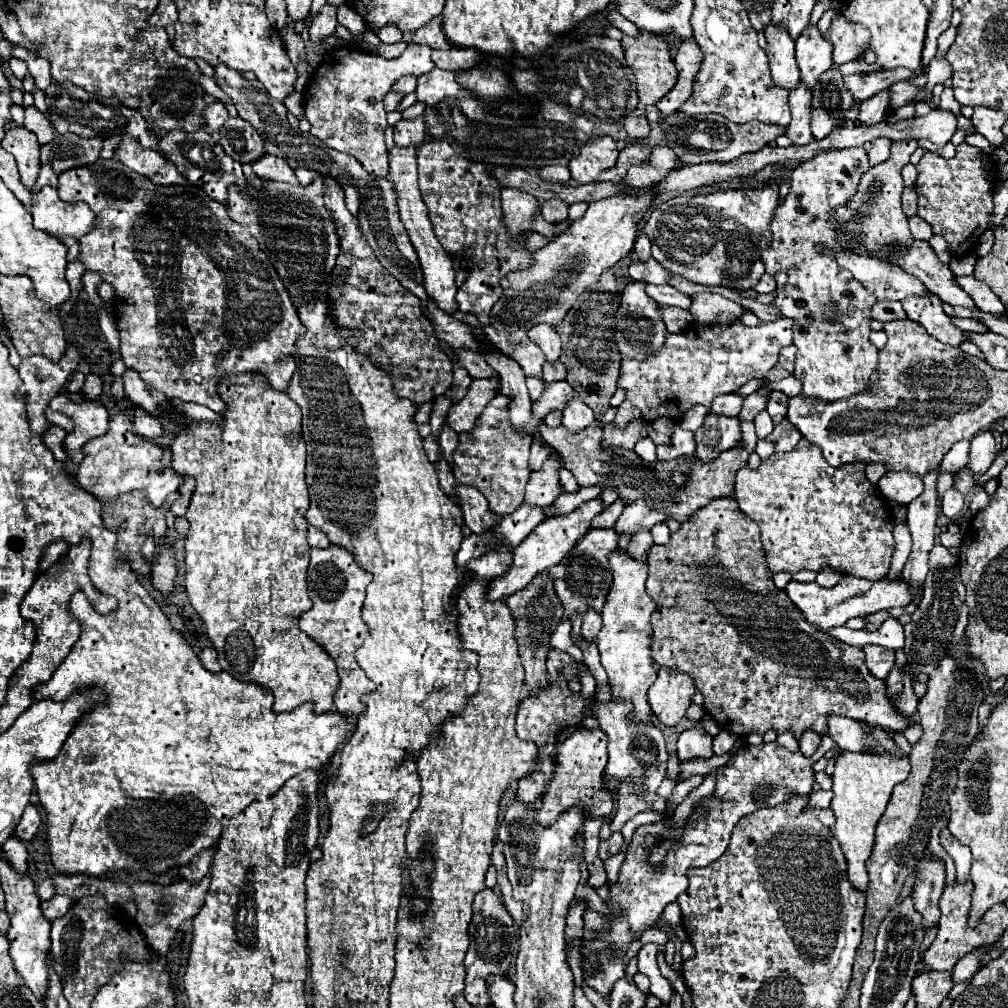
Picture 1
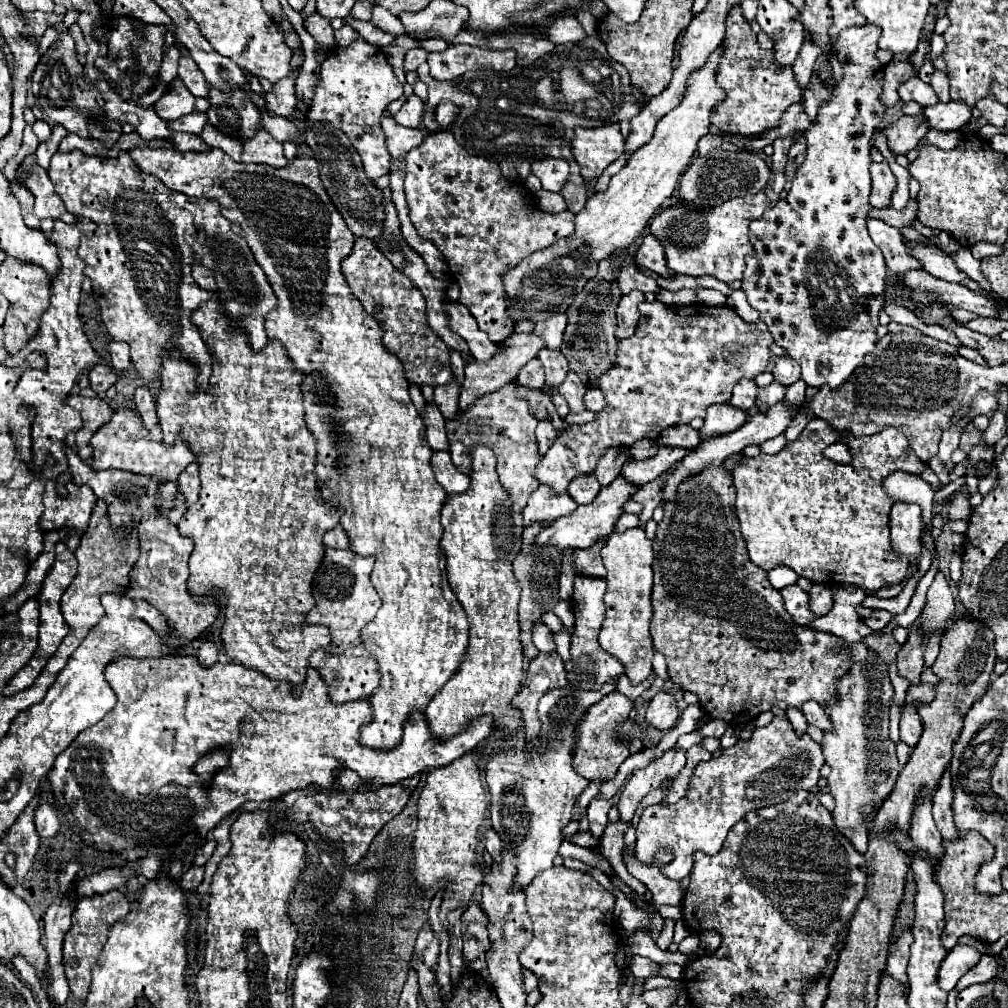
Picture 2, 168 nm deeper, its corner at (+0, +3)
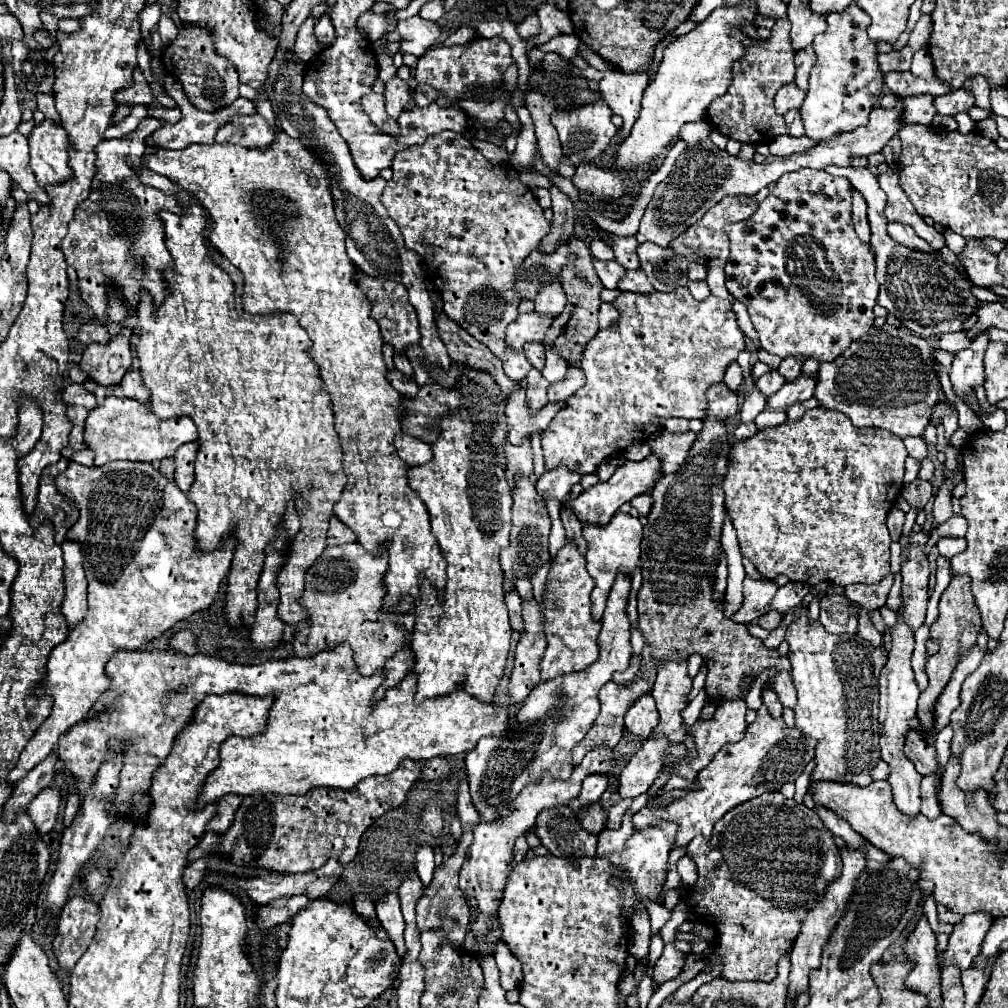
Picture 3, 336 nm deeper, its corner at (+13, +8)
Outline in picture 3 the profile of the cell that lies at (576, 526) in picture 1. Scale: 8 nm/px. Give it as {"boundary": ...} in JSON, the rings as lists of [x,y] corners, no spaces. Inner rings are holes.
{"boundary":[[[649,454],[649,456],[647,456],[645,460],[641,460],[641,462],[625,462],[623,466],[619,466],[619,468],[615,470],[615,474],[609,478],[609,482],[605,482],[605,484],[601,484],[601,482],[595,484],[593,488],[585,490],[579,498],[565,502],[565,506],[571,508],[571,510],[579,516],[579,520],[581,520],[583,526],[585,526],[585,524],[607,524],[607,522],[613,518],[613,514],[615,514],[625,502],[631,502],[635,496],[649,494],[651,488],[657,484],[657,478],[661,478],[661,476],[663,476],[663,474],[661,474],[661,456]]]}

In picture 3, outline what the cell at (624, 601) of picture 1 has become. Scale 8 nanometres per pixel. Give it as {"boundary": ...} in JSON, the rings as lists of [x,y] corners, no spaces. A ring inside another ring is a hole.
{"boundary":[[[615,512],[613,520],[601,528],[591,526],[583,528],[583,536],[587,540],[587,572],[591,574],[591,578],[595,580],[595,590],[591,594],[591,602],[593,602],[593,618],[601,620],[603,610],[605,610],[605,602],[611,590],[611,584],[617,576],[617,572],[625,572],[625,574],[633,574],[633,570],[639,564],[639,554],[641,554],[641,532],[643,526],[639,522],[639,518],[633,518],[631,514],[625,512]]]}

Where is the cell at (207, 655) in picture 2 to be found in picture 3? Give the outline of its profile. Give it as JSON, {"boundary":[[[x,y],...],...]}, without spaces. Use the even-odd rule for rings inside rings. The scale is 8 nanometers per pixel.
{"boundary":[[[179,630],[173,634],[173,638],[169,640],[169,650],[171,652],[181,652],[181,654],[195,654],[195,634],[191,630]]]}

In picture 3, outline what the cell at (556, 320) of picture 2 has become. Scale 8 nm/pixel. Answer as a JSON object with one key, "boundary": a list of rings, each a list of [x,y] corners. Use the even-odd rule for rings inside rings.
{"boundary":[[[553,280],[553,284],[541,288],[535,296],[535,312],[543,316],[559,316],[565,308],[565,292],[561,288],[559,280]]]}

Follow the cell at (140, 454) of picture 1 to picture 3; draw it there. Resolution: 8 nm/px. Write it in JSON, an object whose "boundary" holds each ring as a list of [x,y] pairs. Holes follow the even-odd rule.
{"boundary":[[[105,398],[103,404],[93,408],[85,422],[85,442],[87,448],[95,452],[95,464],[103,466],[113,460],[137,460],[137,462],[155,462],[161,458],[169,458],[175,450],[185,444],[197,440],[197,428],[191,418],[169,418],[157,420],[149,406],[143,406],[129,398]]]}

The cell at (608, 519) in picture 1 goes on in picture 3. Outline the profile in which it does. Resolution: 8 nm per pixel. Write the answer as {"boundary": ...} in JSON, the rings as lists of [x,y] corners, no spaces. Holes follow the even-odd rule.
{"boundary":[[[643,494],[643,496],[637,496],[637,498],[633,498],[633,500],[631,500],[631,506],[633,506],[633,508],[637,508],[637,510],[639,510],[639,514],[643,514],[643,516],[647,516],[647,514],[649,514],[651,504],[653,504],[653,498],[651,498],[649,494]]]}

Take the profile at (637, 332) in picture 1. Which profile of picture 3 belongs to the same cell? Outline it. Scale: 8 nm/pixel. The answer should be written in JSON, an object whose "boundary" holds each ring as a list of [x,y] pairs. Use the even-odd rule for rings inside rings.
{"boundary":[[[603,302],[603,304],[599,306],[599,328],[607,328],[607,326],[615,324],[617,320],[619,320],[619,312],[617,312],[617,308],[615,308],[613,304]]]}

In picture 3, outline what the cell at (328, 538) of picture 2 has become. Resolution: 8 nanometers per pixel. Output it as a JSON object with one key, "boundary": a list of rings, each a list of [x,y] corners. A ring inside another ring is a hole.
{"boundary":[[[331,516],[329,522],[329,532],[327,532],[327,544],[329,546],[337,546],[337,544],[345,544],[345,542],[357,542],[357,536],[353,536],[353,530],[347,528],[341,520],[337,520],[337,516]]]}

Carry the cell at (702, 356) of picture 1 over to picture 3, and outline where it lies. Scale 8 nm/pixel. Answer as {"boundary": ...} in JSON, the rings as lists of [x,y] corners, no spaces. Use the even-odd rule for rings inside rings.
{"boundary":[[[677,288],[673,292],[649,292],[649,294],[635,294],[635,292],[621,292],[617,296],[617,300],[613,302],[613,306],[621,312],[621,318],[617,320],[617,324],[613,324],[613,328],[605,328],[605,330],[599,330],[583,348],[583,358],[581,358],[581,368],[585,372],[585,378],[587,378],[587,384],[575,392],[573,398],[567,400],[567,406],[561,408],[555,416],[555,420],[551,420],[551,424],[547,426],[545,434],[541,436],[541,446],[543,446],[543,452],[545,452],[545,468],[551,470],[551,468],[557,468],[559,464],[565,464],[567,468],[571,468],[573,472],[579,472],[579,474],[591,474],[597,470],[597,466],[605,460],[605,458],[611,458],[611,456],[617,456],[621,454],[627,446],[631,446],[633,442],[639,442],[639,440],[647,440],[651,434],[655,434],[657,430],[663,430],[663,424],[665,420],[669,418],[687,418],[687,420],[703,420],[705,418],[705,392],[711,384],[717,384],[723,380],[723,372],[725,368],[737,360],[737,354],[741,350],[745,350],[745,334],[741,332],[741,328],[737,326],[737,320],[735,320],[735,312],[733,312],[733,306],[729,300],[723,300],[723,298],[717,298],[717,296],[709,296],[707,300],[703,302],[697,302],[691,292],[687,288]]]}

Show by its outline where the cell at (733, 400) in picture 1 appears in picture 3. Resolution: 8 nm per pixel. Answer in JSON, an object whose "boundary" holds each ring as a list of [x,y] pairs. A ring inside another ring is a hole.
{"boundary":[[[737,362],[729,364],[729,368],[725,370],[723,382],[725,382],[731,390],[739,390],[739,386],[741,386],[741,382],[743,382],[743,374],[741,374],[741,368],[739,368]]]}

